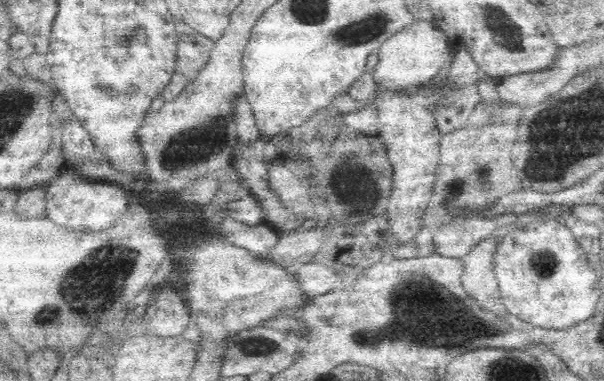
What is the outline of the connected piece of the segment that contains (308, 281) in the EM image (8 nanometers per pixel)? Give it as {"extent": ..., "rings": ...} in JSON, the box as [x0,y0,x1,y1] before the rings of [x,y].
{"extent":[294,263,341,298],"rings":[[[307,263],[307,265],[299,267],[294,278],[300,281],[302,291],[311,298],[329,293],[329,291],[337,291],[341,285],[333,269],[329,269],[325,265],[317,265],[317,263]]]}

